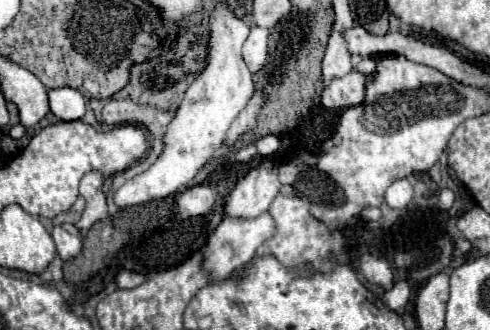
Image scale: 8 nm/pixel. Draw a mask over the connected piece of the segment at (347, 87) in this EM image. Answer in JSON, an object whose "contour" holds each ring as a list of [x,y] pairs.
{"contour":[[[350,71],[350,75],[342,79],[334,79],[330,87],[322,91],[322,105],[328,109],[348,109],[364,99],[364,87],[366,87],[366,77]]]}

